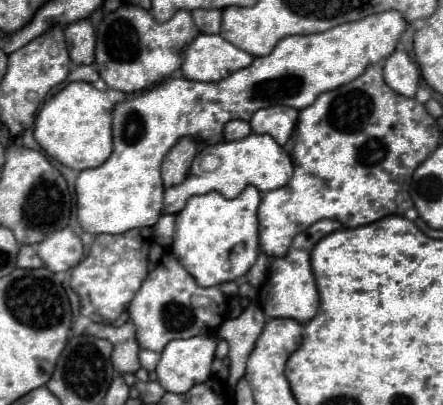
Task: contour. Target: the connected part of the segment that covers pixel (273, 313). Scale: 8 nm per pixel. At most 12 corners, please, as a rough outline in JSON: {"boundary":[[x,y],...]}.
{"boundary":[[320,220],[270,260],[258,302],[268,318],[318,314],[310,252],[340,230]]}

